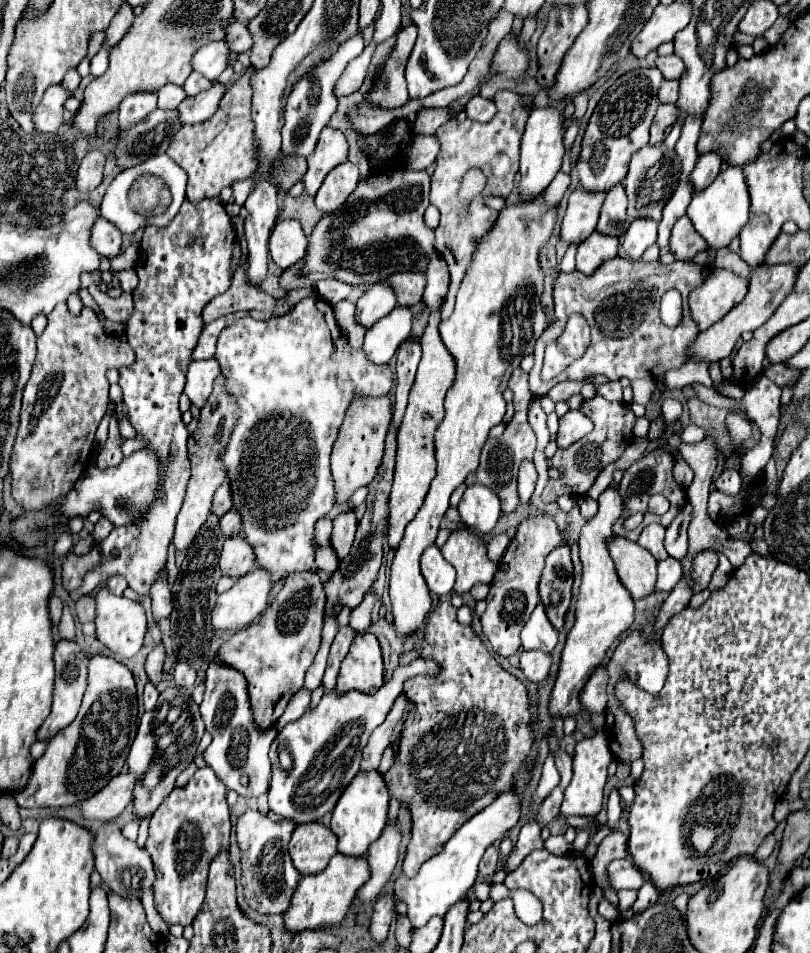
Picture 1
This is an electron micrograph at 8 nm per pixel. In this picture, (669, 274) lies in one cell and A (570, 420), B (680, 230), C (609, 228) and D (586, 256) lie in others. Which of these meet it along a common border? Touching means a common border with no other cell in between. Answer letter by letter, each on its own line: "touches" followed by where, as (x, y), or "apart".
A: apart
B: touches (682, 260)
C: apart
D: touches (596, 268)

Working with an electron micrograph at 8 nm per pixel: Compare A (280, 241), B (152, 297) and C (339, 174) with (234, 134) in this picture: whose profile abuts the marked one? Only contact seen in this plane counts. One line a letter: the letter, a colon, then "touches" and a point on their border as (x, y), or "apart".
A: apart
B: touches (200, 200)
C: apart

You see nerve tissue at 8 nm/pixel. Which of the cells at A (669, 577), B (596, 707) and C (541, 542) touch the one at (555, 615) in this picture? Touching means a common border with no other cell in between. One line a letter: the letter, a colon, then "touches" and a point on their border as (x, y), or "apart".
A: apart
B: apart
C: touches (542, 570)

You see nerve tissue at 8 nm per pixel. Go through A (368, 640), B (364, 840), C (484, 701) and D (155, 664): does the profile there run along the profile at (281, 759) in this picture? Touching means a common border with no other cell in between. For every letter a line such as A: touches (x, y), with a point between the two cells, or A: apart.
A: touches (358, 691)
B: touches (344, 790)
C: touches (423, 673)
D: apart

